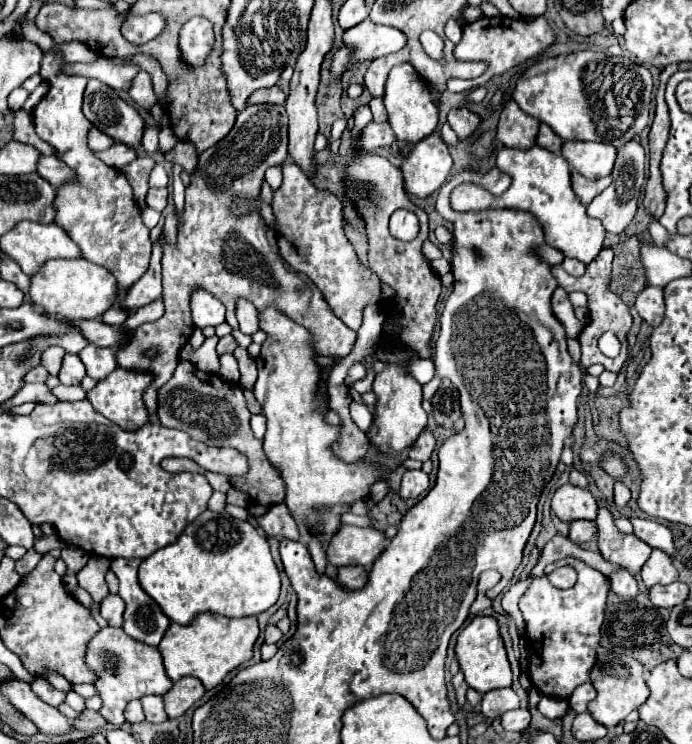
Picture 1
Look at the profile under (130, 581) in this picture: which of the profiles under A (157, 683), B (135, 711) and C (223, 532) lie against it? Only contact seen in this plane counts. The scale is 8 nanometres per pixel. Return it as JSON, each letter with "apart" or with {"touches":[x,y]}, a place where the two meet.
{"A":{"touches":[136,638]},"B":"apart","C":{"touches":[150,595]}}

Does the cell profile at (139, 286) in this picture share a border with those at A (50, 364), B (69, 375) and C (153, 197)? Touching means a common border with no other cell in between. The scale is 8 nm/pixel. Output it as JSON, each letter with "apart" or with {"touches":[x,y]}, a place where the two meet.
{"A":"apart","B":"apart","C":"apart"}

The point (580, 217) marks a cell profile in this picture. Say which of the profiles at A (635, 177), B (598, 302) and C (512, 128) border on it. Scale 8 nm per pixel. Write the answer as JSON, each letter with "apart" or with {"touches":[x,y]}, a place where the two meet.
{"A":{"touches":[595,218]},"B":{"touches":[596,256]},"C":{"touches":[518,148]}}

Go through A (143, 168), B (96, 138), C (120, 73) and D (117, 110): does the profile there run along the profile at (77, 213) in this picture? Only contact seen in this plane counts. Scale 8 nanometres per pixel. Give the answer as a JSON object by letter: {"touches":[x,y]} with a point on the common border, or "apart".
{"A":{"touches":[131,189]},"B":{"touches":[86,141]},"C":{"touches":[73,74]},"D":{"touches":[82,103]}}

